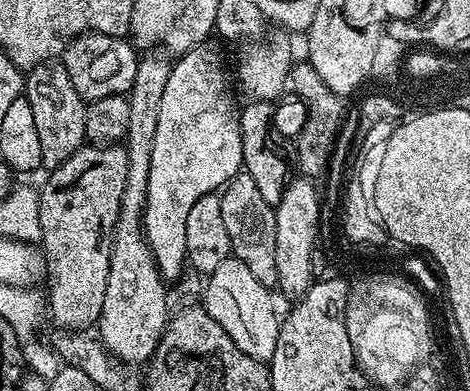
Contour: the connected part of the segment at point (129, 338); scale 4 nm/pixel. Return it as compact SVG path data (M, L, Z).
M145 53L137 60L137 68L135 69L135 81L131 85L131 89L128 93L129 104L131 105L130 124L127 128L127 137L123 141L125 152L127 153L127 189L123 191L123 205L121 206L121 212L119 213L119 221L115 225L113 230L113 248L111 249L111 261L109 262L109 272L107 273L107 293L103 296L103 309L101 310L100 317L97 318L97 325L95 328L96 338L99 340L102 347L117 358L120 363L128 363L130 365L148 364L152 359L154 353L157 351L159 341L163 337L165 328L171 318L171 310L169 311L169 299L165 296L165 287L167 287L166 280L162 279L159 269L155 265L155 257L151 253L149 243L145 239L145 224L143 222L145 218L145 202L147 201L147 177L151 173L151 149L155 149L155 128L159 126L159 108L161 98L163 97L163 89L167 86L167 77L169 76L169 68L171 66L170 60L165 60L166 56L161 53Z

